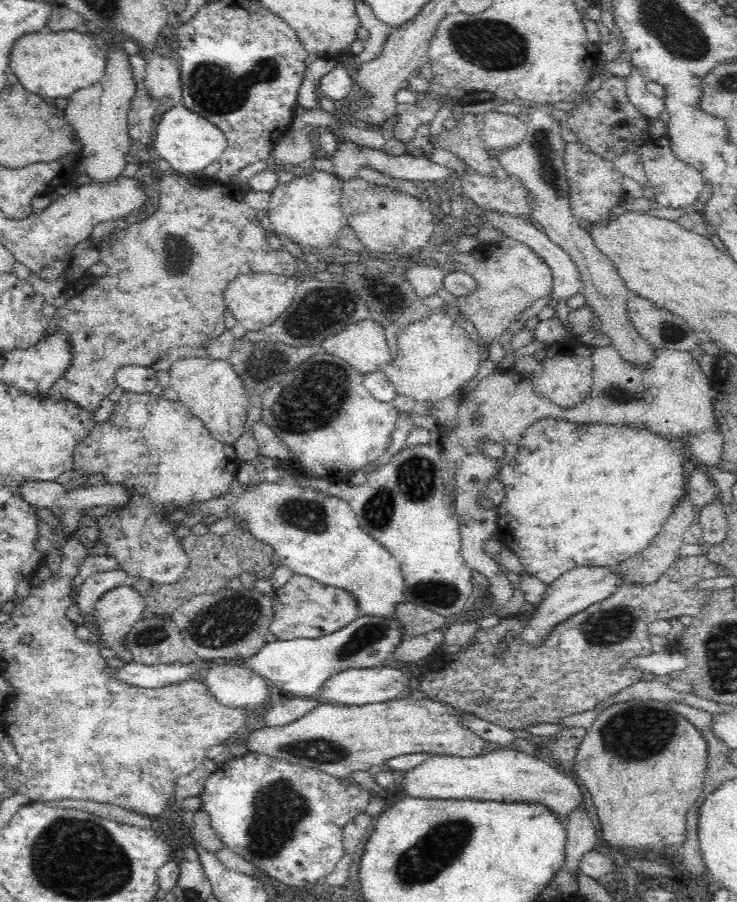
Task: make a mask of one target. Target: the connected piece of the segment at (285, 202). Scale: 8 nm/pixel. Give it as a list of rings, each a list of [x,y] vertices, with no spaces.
[[[313,168],[310,173],[295,177],[285,185],[278,185],[271,192],[269,217],[275,232],[291,238],[299,246],[317,248],[321,254],[337,252],[336,238],[347,218],[341,209],[343,182],[322,169]]]

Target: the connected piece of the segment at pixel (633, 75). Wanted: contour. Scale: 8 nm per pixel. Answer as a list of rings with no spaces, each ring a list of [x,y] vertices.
[[[620,52],[620,60],[631,65],[631,73],[626,78],[627,95],[630,102],[649,120],[659,119],[660,114],[665,112],[665,99],[656,97],[648,91],[646,84],[648,79],[632,65],[627,52]]]

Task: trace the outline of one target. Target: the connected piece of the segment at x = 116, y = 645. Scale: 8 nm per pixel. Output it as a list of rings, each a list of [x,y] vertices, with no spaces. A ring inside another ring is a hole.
[[[130,583],[105,593],[93,612],[99,625],[96,639],[103,647],[112,648],[116,658],[129,663],[133,656],[125,647],[125,636],[143,618],[146,600]]]

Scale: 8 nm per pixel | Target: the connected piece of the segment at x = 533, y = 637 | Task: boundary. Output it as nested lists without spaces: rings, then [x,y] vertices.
[[[579,566],[561,574],[560,578],[546,588],[544,601],[536,606],[528,626],[522,630],[522,639],[530,645],[539,645],[551,628],[570,618],[575,612],[607,600],[621,583],[618,574],[611,572],[611,567],[607,566]]]

